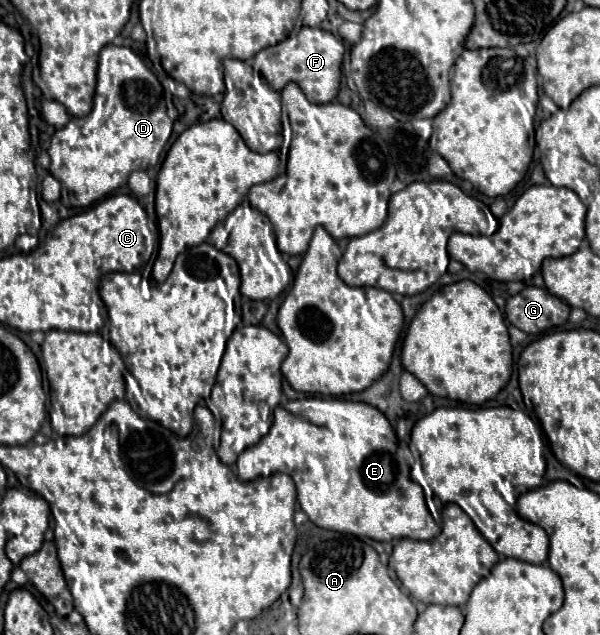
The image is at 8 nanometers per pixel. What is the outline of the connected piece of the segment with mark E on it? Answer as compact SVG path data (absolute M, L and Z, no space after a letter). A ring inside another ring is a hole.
M307 396L275 407L269 433L259 443L247 447L237 459L237 475L241 481L251 481L271 473L287 473L295 481L297 501L317 527L375 541L393 541L403 537L433 539L441 533L425 505L421 485L411 481L405 461L397 463L397 437L391 423L373 405L353 403L339 397Z

